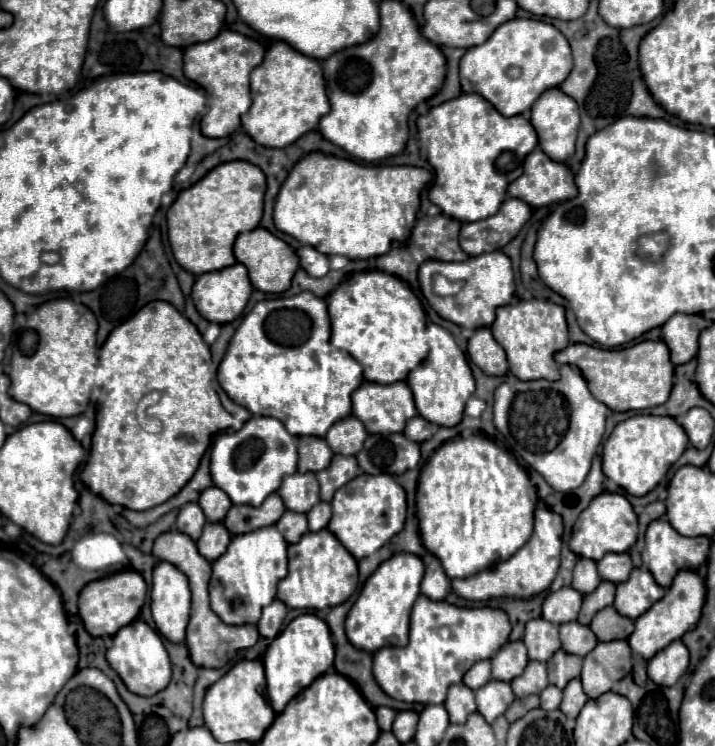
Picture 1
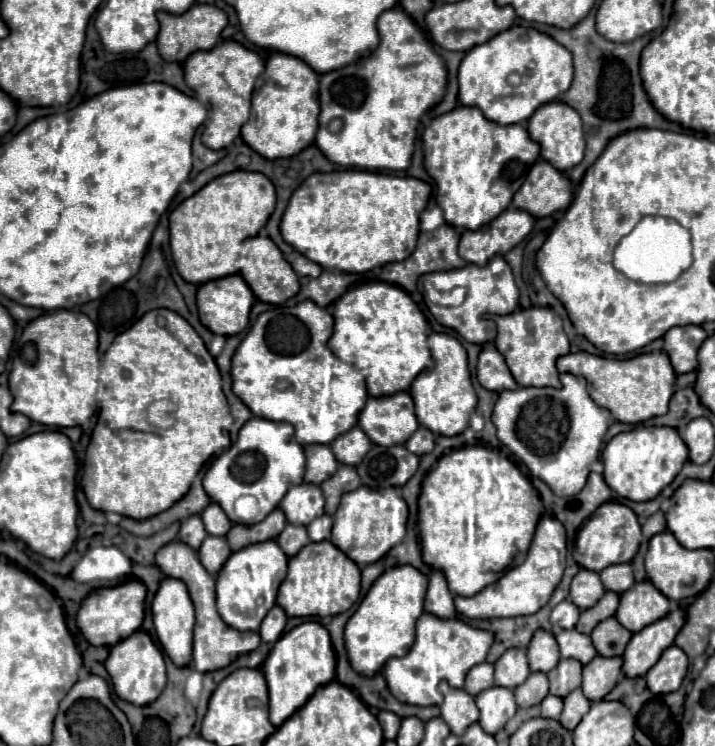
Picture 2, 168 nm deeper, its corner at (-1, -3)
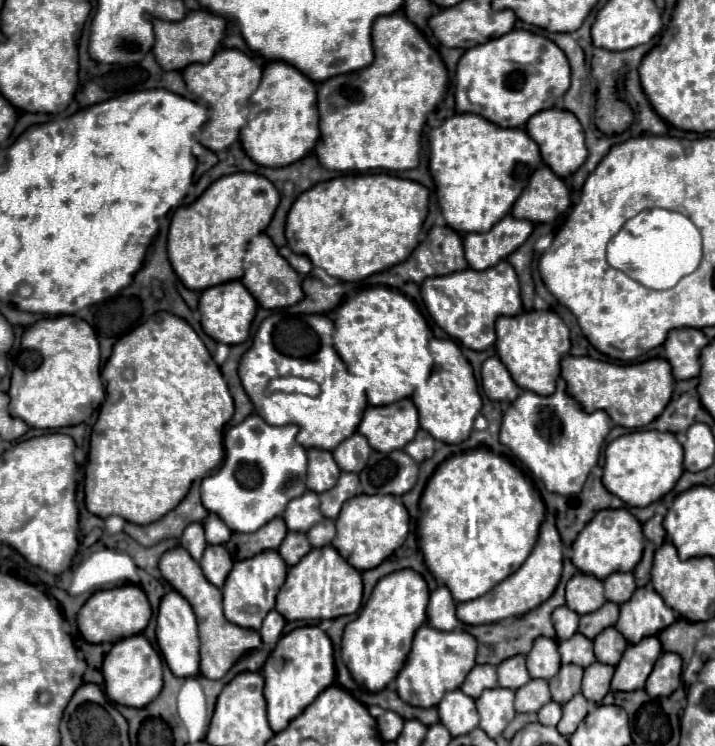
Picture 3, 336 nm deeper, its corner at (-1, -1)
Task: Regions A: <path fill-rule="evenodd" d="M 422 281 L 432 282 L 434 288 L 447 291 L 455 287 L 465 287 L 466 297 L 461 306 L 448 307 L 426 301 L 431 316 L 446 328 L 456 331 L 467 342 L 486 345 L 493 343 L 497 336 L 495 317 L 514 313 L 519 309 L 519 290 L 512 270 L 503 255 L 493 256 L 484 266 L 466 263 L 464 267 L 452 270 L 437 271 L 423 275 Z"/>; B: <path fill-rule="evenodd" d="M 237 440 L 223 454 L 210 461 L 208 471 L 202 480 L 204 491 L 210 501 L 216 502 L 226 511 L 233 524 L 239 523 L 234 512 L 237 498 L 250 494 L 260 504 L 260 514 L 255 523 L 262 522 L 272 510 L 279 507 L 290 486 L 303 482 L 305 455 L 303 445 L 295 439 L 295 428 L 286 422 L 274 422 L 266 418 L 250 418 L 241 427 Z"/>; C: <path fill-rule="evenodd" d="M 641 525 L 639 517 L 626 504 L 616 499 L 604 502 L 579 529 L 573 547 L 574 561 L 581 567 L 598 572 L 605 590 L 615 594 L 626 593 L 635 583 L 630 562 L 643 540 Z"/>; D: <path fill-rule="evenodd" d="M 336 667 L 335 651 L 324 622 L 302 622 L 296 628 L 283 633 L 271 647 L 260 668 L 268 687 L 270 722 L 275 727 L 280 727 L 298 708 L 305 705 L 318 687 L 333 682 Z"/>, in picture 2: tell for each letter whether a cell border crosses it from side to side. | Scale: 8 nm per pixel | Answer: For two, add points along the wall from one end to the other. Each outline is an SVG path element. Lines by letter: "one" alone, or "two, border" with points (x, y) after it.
A: one
B: one
C: two, border (629, 563), (610, 563), (598, 572)
D: one

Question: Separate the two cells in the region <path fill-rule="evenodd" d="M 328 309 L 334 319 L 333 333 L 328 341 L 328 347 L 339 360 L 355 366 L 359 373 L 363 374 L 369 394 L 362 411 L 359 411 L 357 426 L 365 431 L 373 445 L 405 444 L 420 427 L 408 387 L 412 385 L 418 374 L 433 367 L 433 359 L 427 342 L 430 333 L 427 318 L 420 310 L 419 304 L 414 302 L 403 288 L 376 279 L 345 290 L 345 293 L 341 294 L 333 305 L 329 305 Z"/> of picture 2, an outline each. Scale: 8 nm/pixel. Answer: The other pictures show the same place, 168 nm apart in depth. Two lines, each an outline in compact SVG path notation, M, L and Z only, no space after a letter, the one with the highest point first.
M372 279L358 286L350 287L341 297L328 307L333 316L333 333L328 341L330 350L351 366L355 366L363 374L369 396L386 396L396 392L408 391L418 374L433 367L433 359L428 345L430 333L429 323L419 304L412 300L400 286Z
M408 391L386 396L369 396L359 411L357 426L365 431L373 445L405 444L420 424Z

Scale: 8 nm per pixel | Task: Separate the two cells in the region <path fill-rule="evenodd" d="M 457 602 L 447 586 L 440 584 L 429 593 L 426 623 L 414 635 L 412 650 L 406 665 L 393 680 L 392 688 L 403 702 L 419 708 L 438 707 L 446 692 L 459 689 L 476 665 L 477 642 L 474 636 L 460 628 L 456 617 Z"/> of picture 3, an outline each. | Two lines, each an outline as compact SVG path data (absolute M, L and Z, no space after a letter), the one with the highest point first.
M440 584L429 593L429 604L426 610L426 623L430 628L451 632L458 630L461 624L456 617L457 602L447 586Z
M424 624L414 635L406 665L393 680L392 688L409 706L424 709L438 707L446 692L462 686L464 679L476 665L476 652L476 639L469 632L461 629L444 632Z

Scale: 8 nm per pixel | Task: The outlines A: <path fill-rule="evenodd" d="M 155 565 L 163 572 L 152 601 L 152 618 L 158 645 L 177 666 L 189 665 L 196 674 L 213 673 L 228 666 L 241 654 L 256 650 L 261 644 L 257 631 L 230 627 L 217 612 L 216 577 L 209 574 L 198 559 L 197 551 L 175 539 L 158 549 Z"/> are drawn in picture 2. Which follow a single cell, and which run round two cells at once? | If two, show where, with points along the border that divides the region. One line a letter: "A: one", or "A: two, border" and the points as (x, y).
A: two, border (164, 576), (175, 577), (186, 586), (194, 608), (194, 625), (189, 664)

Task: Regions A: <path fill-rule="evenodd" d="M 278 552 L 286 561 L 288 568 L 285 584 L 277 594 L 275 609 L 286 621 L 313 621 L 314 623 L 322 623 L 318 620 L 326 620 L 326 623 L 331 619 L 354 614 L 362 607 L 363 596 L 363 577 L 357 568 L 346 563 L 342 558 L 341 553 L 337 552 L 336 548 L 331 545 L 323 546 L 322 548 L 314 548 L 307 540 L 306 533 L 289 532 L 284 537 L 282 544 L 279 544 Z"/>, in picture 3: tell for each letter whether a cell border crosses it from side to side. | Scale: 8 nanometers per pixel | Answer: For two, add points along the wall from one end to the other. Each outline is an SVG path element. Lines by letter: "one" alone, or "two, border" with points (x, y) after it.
A: two, border (313, 547), (294, 565), (289, 567)

